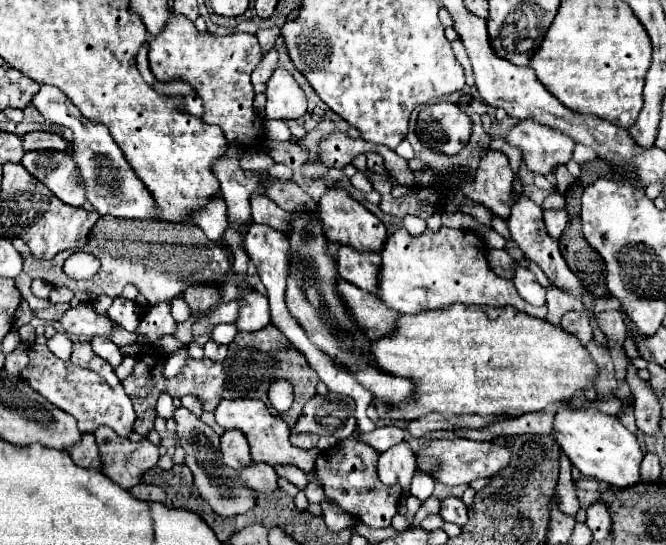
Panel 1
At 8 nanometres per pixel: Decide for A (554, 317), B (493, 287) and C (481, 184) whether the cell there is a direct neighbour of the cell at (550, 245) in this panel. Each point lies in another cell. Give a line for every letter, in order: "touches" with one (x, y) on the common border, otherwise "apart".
A: touches (564, 291)
B: apart
C: touches (511, 207)

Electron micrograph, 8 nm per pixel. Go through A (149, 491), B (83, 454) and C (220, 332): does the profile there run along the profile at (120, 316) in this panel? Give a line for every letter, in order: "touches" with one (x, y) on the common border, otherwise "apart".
A: apart
B: apart
C: apart

